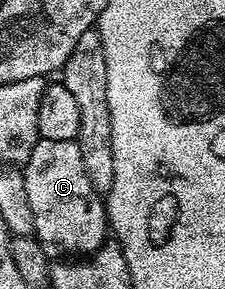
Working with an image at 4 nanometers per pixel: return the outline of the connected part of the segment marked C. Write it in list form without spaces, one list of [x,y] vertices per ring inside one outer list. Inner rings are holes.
[[[38,138],[23,170],[25,196],[31,205],[31,217],[35,217],[33,235],[42,247],[66,251],[69,257],[84,257],[103,246],[107,241],[105,199],[91,185],[76,141]]]

